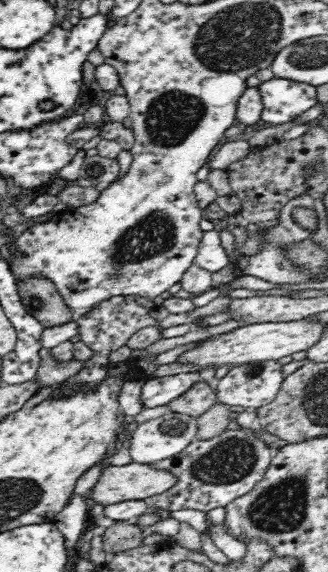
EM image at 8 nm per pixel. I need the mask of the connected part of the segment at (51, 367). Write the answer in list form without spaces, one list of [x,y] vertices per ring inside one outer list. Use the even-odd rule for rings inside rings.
[[[41,347],[38,353],[40,354],[41,362],[35,379],[40,390],[62,383],[68,376],[81,370],[84,365],[84,362],[80,359],[75,359],[73,362],[54,362],[50,358],[50,352],[47,348]]]

